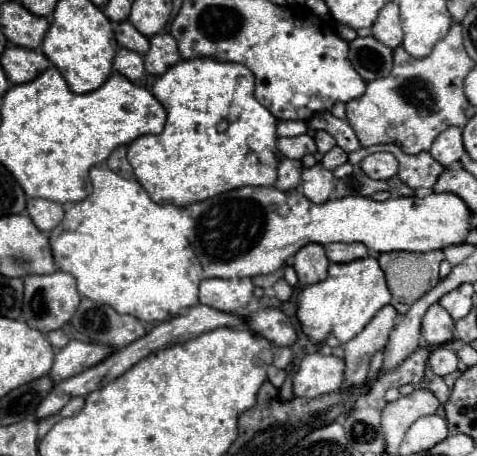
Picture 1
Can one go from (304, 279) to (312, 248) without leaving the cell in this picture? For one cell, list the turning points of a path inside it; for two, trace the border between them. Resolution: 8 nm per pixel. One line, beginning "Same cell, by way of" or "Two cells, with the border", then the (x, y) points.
Same cell, by way of (306, 264)

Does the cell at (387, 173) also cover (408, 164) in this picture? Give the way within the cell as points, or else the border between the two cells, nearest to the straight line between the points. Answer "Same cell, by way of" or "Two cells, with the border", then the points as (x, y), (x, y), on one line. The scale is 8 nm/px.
Two cells, with the border (359, 166), (361, 161), (363, 161), (363, 159), (365, 159), (367, 155), (371, 155), (371, 153), (389, 152), (397, 158), (398, 176)

